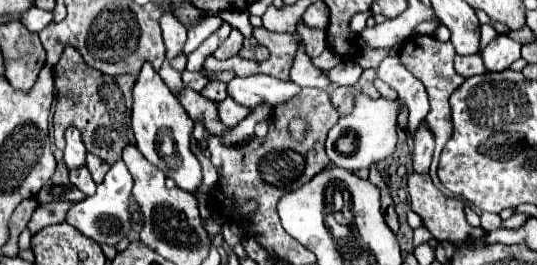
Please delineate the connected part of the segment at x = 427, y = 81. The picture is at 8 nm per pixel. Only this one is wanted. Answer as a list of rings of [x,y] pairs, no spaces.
[[[409,36],[407,42],[401,46],[401,52],[399,52],[399,58],[403,62],[403,66],[415,76],[419,78],[425,88],[427,88],[427,94],[429,94],[429,100],[431,100],[431,112],[427,114],[427,126],[431,128],[431,132],[435,134],[435,154],[433,154],[432,162],[429,168],[429,175],[433,178],[435,186],[447,196],[447,189],[441,184],[439,178],[437,178],[437,162],[439,162],[439,156],[441,156],[441,150],[443,146],[447,144],[447,140],[451,138],[451,106],[449,106],[449,96],[453,94],[453,90],[457,90],[465,78],[461,74],[455,72],[453,68],[453,58],[455,58],[455,50],[453,50],[453,44],[451,42],[439,42],[435,40],[433,36]]]

